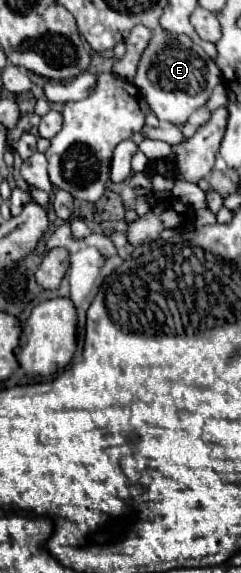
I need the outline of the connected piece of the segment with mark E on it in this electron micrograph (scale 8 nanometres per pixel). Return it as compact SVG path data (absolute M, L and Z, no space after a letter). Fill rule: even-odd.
M159 27L153 33L153 39L139 61L139 69L133 83L137 89L141 89L143 97L147 99L151 111L159 117L159 121L169 121L181 127L193 111L207 103L211 91L215 89L215 85L221 83L221 79L221 69L213 61L209 61L207 53L199 45L195 45L185 35L165 33L165 29ZM151 75L155 77L149 79Z

